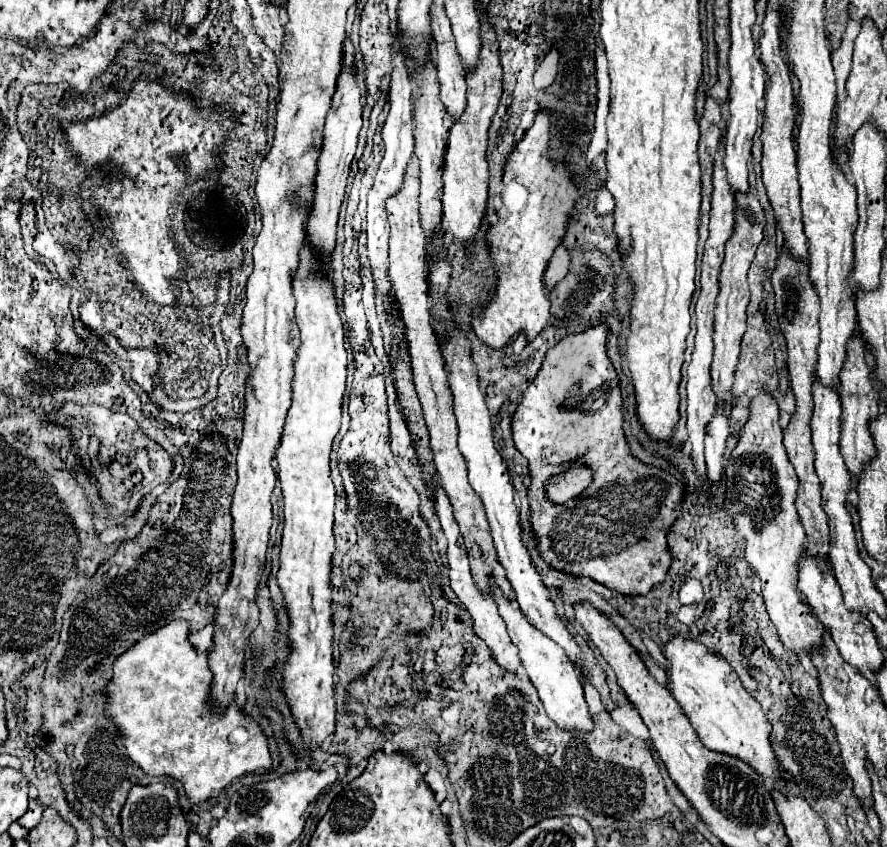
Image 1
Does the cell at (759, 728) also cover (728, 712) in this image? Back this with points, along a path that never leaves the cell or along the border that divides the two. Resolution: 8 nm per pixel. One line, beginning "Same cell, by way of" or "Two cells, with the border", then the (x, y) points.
Same cell, by way of (744, 728)

